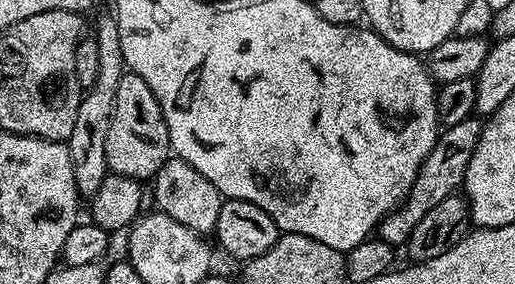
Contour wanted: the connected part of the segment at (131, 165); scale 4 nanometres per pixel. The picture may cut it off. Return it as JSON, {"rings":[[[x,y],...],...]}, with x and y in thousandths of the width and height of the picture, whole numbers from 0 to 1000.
{"rings":[[[243,257],[229,285],[229,327],[221,327],[221,398],[214,426],[214,468],[206,468],[206,581],[212,606],[237,623],[293,634],[330,553],[330,468],[315,412],[315,384],[291,327],[291,299],[276,271]]]}

